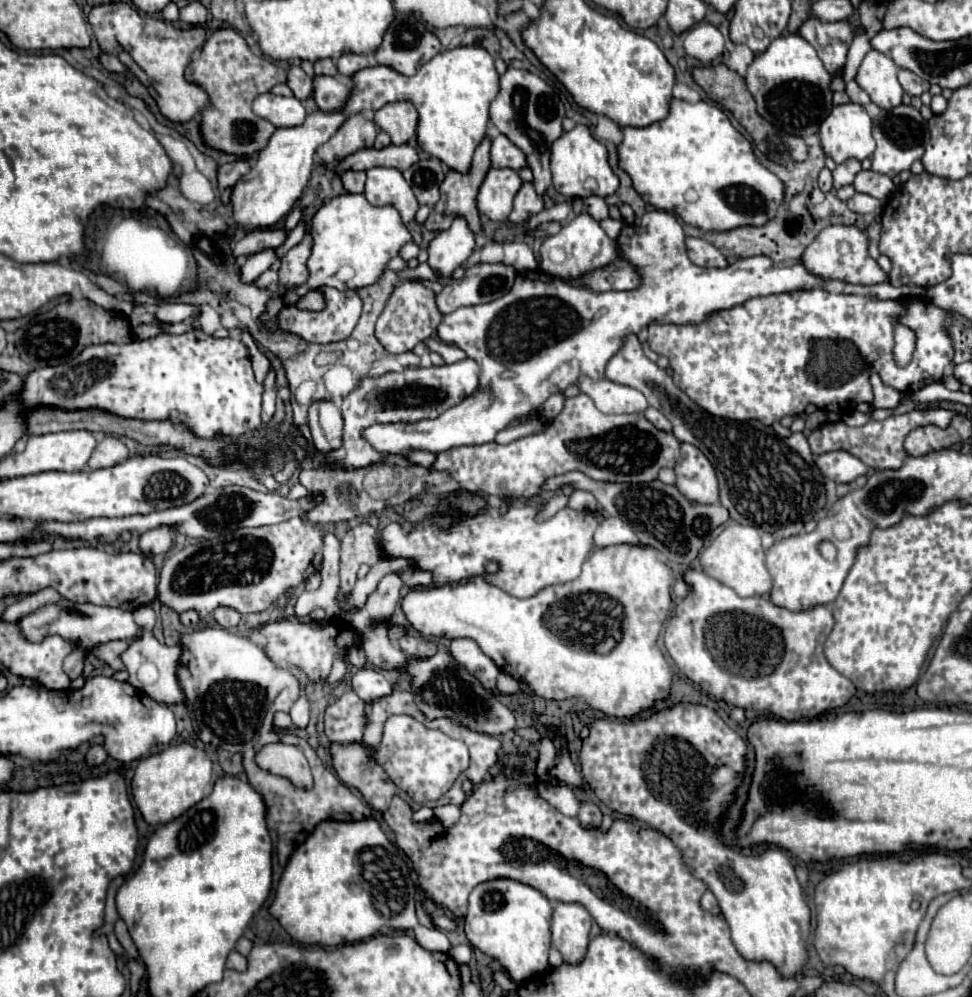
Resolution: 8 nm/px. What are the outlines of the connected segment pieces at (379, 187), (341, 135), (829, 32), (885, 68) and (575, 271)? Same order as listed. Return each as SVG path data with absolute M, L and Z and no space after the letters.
M389 167L369 169L363 195L375 207L385 207L385 205L397 207L401 221L405 225L409 221L413 221L413 217L419 209L419 203L413 195L409 183L405 183L403 175L397 169L389 169Z
M351 115L337 129L337 133L317 149L317 155L323 159L323 163L341 161L359 149L373 147L375 135L377 135L377 129L373 121L365 119L363 115Z
M809 17L799 27L799 35L813 45L831 75L841 75L847 63L847 51L855 37L853 27L847 21L823 23L817 17Z
M871 49L861 61L855 81L879 109L893 109L901 105L903 97L897 73L899 67L893 63L893 59Z
M581 213L569 225L561 227L557 235L547 237L543 241L539 267L545 273L561 277L561 279L581 279L583 275L613 263L613 259L617 257L619 257L617 243L607 237L607 233L599 227L599 223L589 213Z

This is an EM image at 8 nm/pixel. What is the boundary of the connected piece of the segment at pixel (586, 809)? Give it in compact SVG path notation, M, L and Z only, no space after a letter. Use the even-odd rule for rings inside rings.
M585 801L583 807L581 807L581 811L579 811L579 821L581 821L581 825L587 827L587 829L599 827L599 825L601 825L601 809L599 809L595 803Z

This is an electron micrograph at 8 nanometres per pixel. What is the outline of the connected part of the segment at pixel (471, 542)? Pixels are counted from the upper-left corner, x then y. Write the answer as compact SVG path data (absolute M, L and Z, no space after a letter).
M491 505L487 513L463 519L455 527L451 527L451 519L425 519L407 535L397 523L391 523L383 529L381 547L387 557L413 557L417 567L433 573L437 585L485 575L485 565L495 561L499 565L497 587L515 597L531 597L547 585L567 583L581 573L583 561L593 551L593 531L599 525L589 511L565 507L543 523L535 521L535 511L531 505L511 505L505 515L499 515Z

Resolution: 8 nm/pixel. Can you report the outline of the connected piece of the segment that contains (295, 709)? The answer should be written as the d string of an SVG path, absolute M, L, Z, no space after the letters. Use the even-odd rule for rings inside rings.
M301 695L297 699L297 703L291 707L289 715L297 727L307 727L309 715L311 715L311 699L307 695Z

